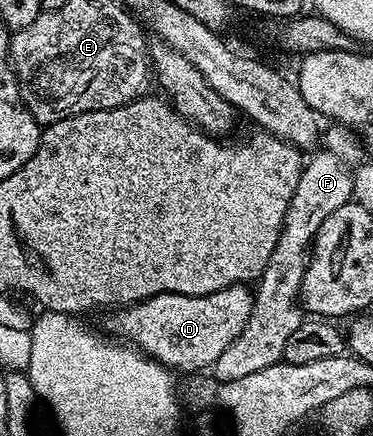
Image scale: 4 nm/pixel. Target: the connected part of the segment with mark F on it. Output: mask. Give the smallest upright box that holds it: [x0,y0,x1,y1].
[213,124,357,382]

